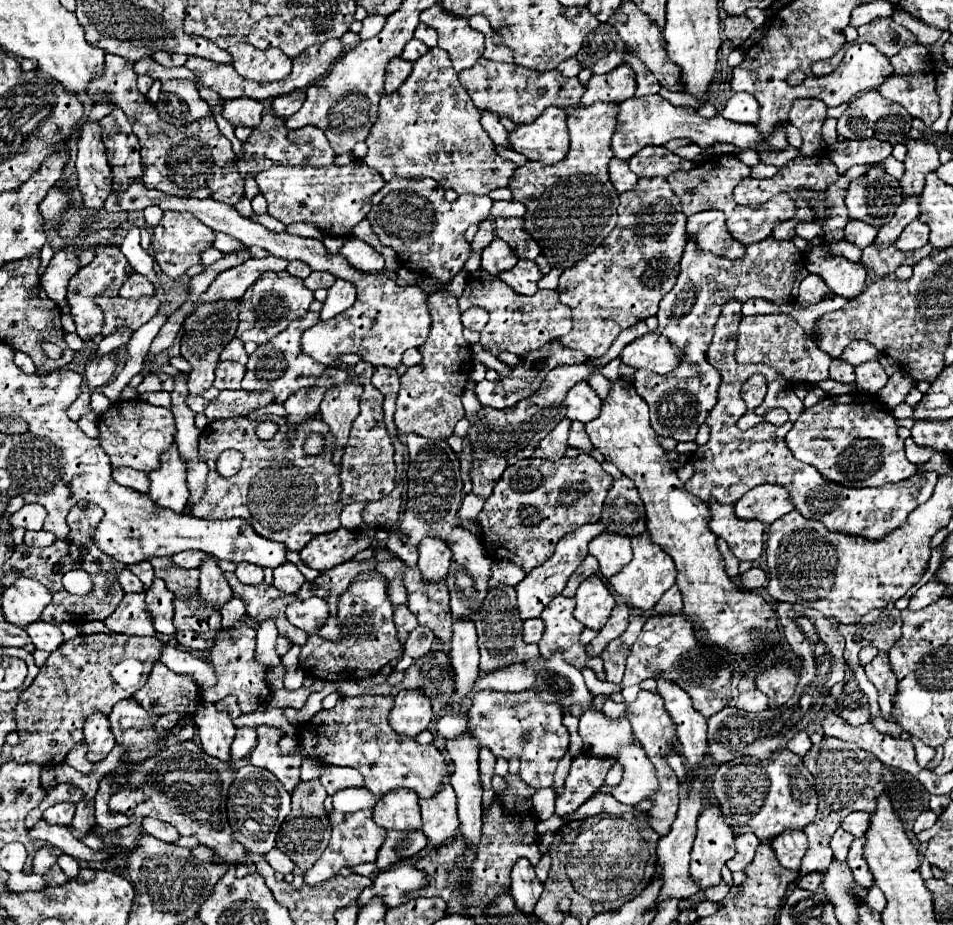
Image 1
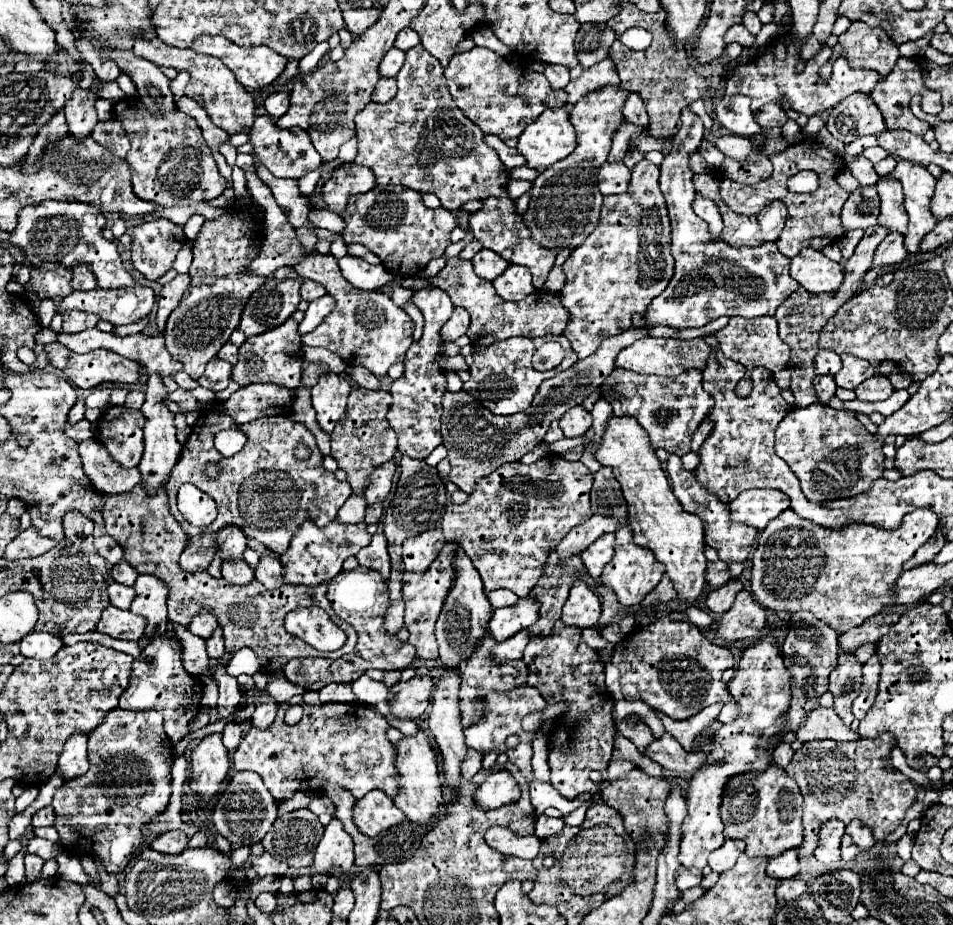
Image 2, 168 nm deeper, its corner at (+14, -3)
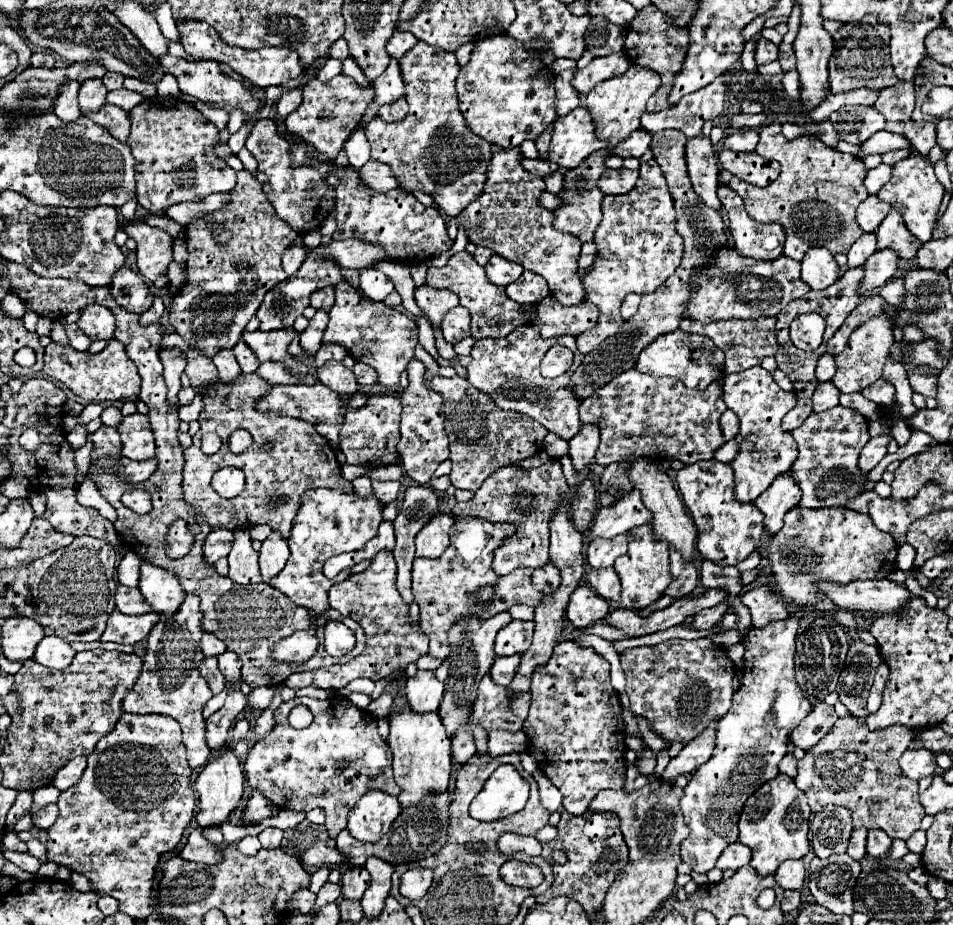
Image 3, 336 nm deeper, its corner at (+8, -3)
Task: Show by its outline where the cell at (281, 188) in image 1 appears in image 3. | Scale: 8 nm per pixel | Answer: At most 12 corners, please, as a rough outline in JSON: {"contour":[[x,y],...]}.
{"contour":[[368,160],[360,168],[366,186],[388,192],[400,186],[384,162]]}

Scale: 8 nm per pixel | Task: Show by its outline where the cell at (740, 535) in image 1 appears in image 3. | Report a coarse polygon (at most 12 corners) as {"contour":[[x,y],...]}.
{"contour":[[718,460],[678,470],[698,554],[736,566],[756,550],[764,516],[734,496]]}

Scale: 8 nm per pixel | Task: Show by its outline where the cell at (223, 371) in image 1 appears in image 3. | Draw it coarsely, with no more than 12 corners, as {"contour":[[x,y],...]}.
{"contour":[[232,350],[212,358],[220,378],[232,382],[240,374]]}

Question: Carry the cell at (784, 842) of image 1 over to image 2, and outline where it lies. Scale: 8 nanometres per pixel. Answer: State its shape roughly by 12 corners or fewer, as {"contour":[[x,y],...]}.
{"contour":[[796,850],[768,860],[766,874],[778,880],[796,876]]}

